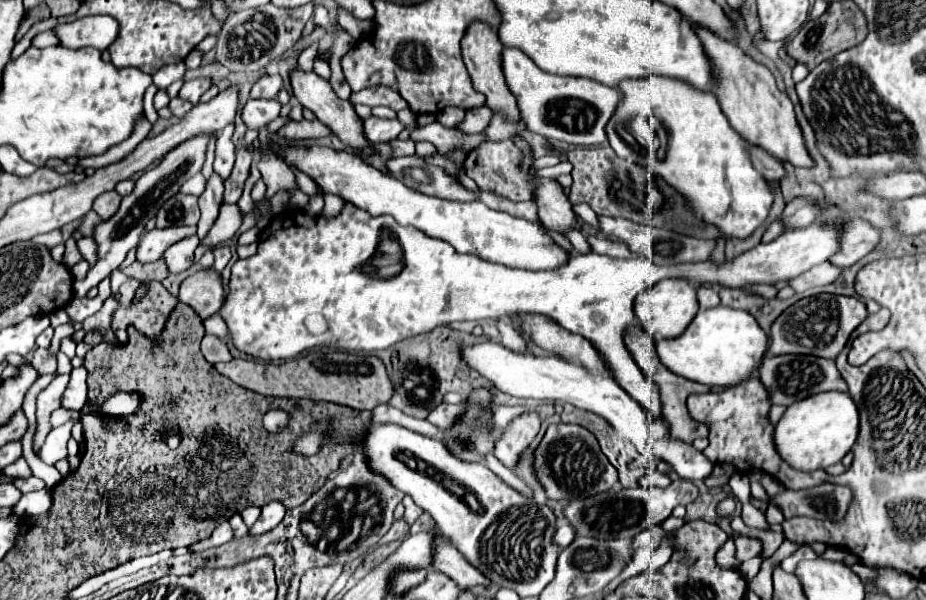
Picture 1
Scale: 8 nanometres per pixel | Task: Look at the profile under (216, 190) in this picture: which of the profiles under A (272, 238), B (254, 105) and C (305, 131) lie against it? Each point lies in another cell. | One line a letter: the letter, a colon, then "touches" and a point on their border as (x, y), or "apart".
A: apart
B: apart
C: apart

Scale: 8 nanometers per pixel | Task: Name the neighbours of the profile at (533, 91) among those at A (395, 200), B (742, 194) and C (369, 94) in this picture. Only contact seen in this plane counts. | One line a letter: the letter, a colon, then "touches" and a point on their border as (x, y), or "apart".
A: apart
B: touches (613, 112)
C: apart

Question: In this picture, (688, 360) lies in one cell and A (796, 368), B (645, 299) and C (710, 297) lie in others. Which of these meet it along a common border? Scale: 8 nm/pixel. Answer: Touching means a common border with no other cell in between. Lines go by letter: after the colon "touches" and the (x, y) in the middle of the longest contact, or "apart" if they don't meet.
A: touches (760, 363)
B: touches (683, 330)
C: touches (710, 308)

